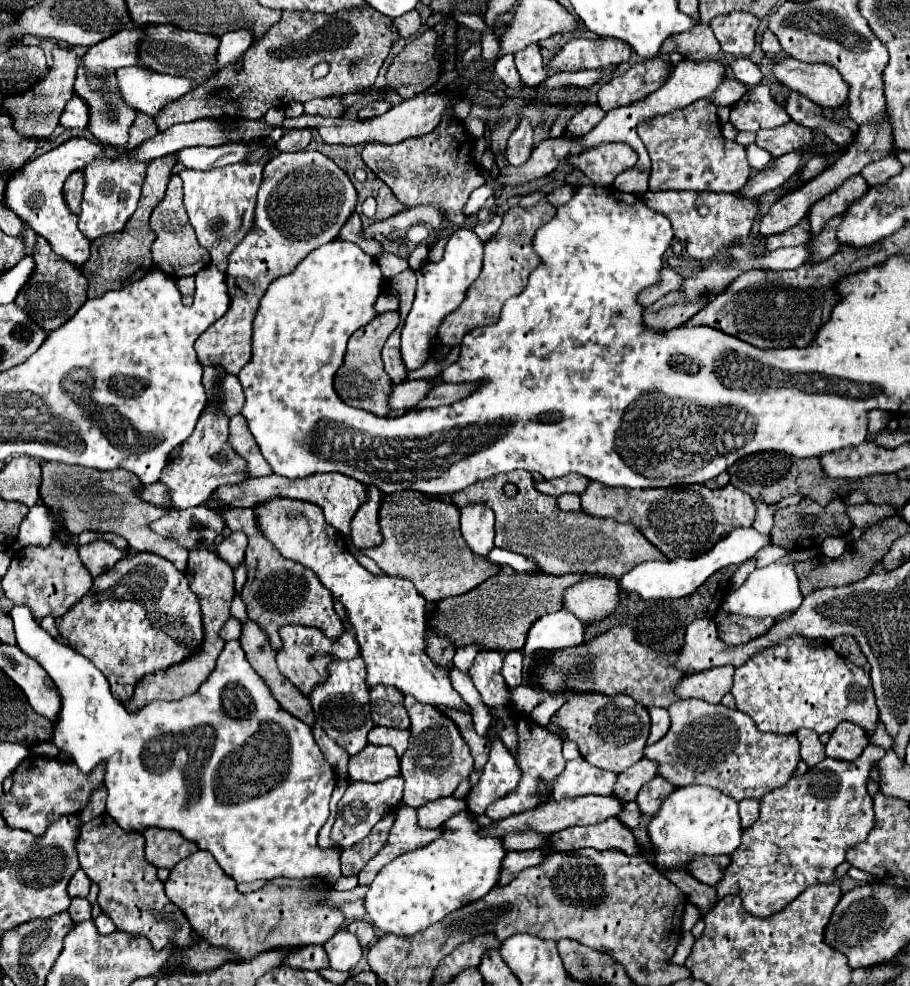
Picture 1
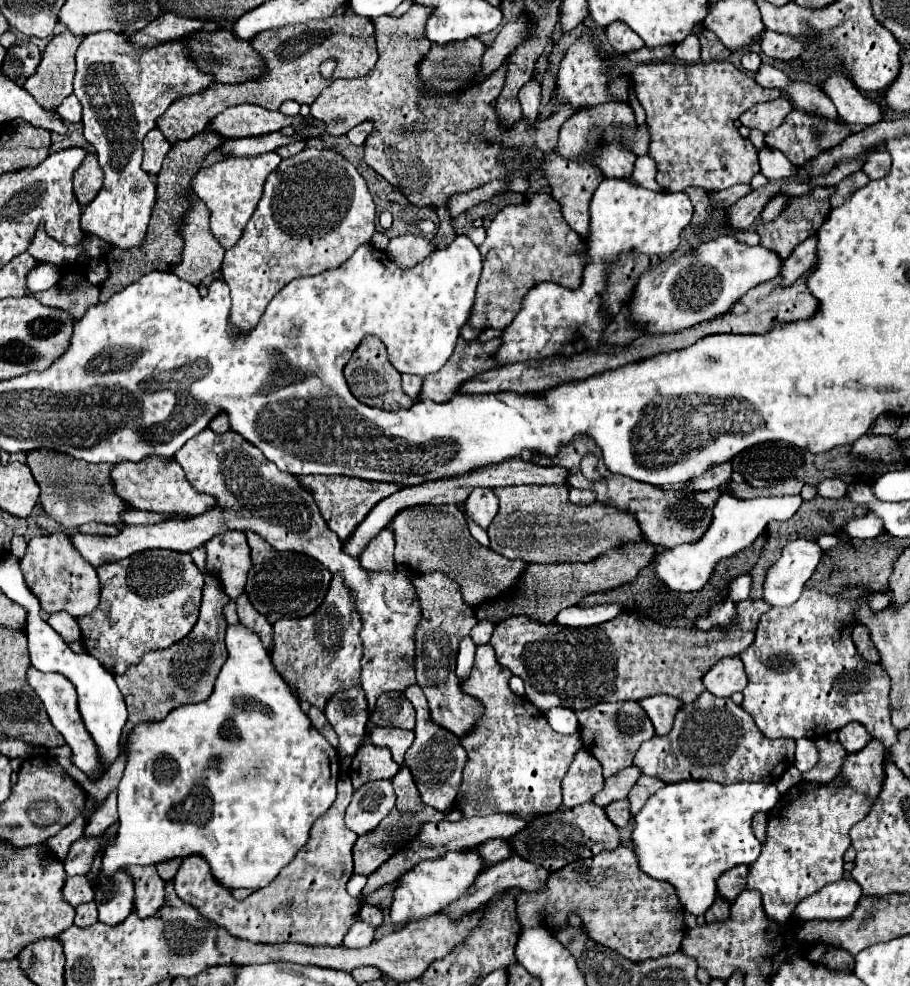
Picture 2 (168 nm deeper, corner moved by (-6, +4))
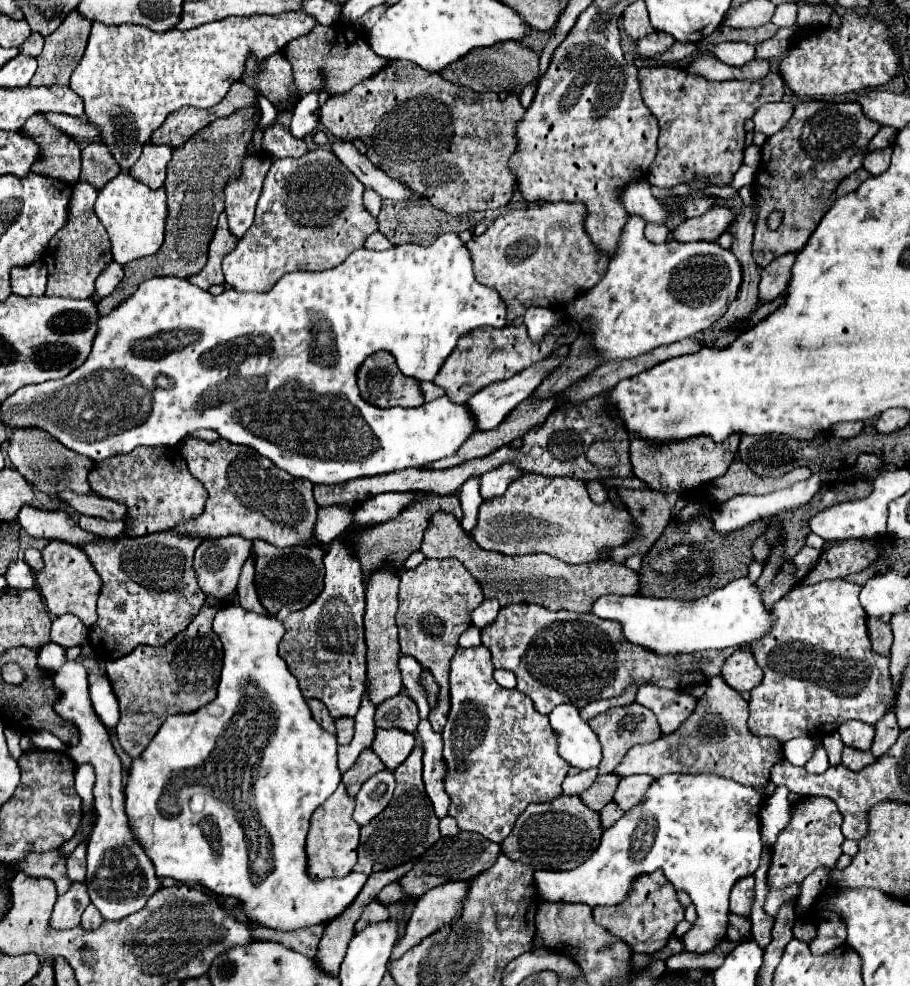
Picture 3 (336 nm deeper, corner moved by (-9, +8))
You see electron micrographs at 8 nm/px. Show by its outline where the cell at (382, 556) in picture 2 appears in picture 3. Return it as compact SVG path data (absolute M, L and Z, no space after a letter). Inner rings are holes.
M388 568L376 570L370 576L370 582L366 586L366 614L364 614L364 628L366 628L366 676L368 686L366 692L372 690L372 704L382 704L386 698L392 698L402 692L402 678L398 670L398 628L394 622L394 614L398 608L398 576L392 574Z

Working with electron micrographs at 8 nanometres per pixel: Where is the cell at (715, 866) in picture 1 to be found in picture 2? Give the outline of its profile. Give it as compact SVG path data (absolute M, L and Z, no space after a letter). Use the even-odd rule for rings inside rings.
M739 864L737 868L729 868L729 872L723 872L717 878L717 890L719 896L725 898L727 902L733 902L741 890L745 890L745 876L747 876L747 866Z

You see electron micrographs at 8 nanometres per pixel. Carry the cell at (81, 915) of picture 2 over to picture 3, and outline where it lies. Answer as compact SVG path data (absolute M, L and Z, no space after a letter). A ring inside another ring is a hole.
M90 904L90 906L84 910L84 914L82 914L82 926L84 926L84 930L94 930L94 928L98 928L102 922L104 922L104 918L102 918L100 912L96 910L96 906Z

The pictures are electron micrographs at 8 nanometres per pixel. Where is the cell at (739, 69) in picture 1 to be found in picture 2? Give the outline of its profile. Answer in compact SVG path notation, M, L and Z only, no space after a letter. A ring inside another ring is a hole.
M745 52L741 64L743 64L745 70L749 70L749 72L757 72L757 68L761 66L761 56L755 54L755 52Z

